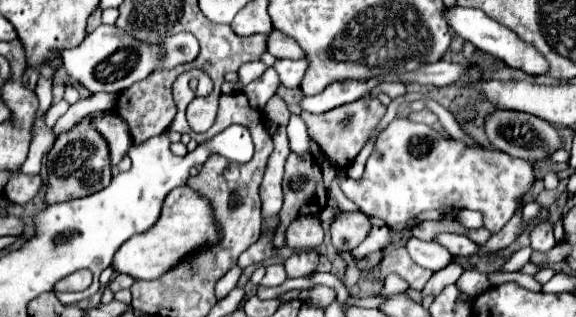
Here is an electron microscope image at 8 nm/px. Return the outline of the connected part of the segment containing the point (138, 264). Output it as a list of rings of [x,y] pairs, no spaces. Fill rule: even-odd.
[[[184,185],[168,193],[160,217],[156,225],[152,225],[152,229],[132,235],[124,245],[120,245],[120,249],[112,259],[112,269],[116,273],[124,273],[134,279],[156,279],[160,277],[160,273],[166,273],[170,265],[176,265],[176,261],[182,261],[194,249],[214,245],[216,241],[218,229],[214,227],[214,213],[208,201],[204,201],[200,193],[194,193]]]

